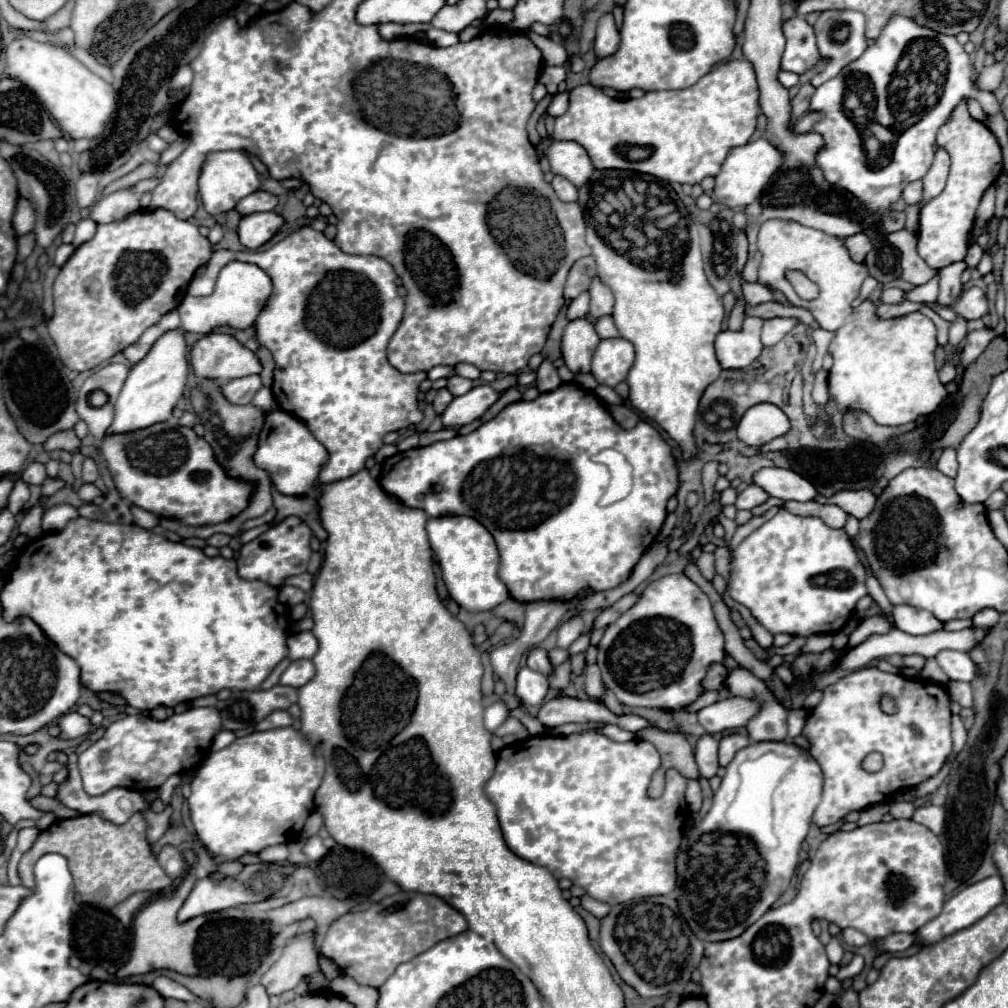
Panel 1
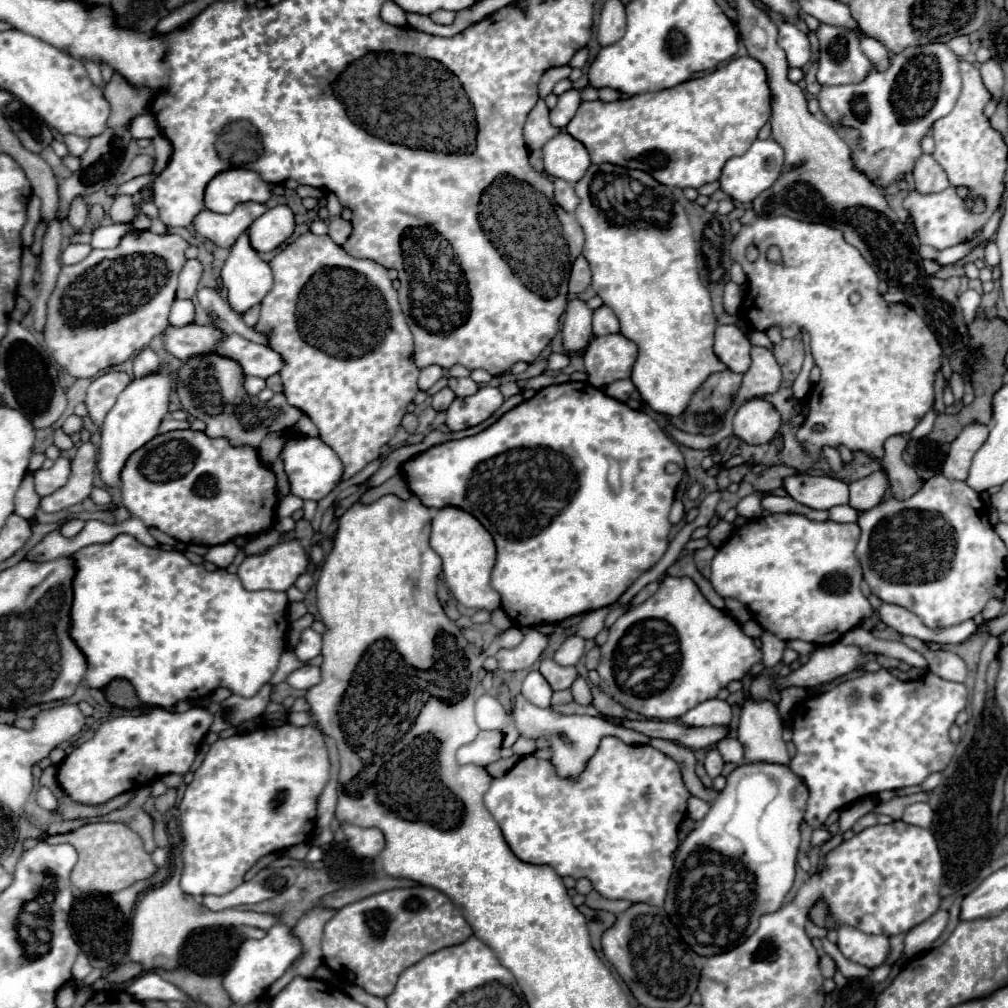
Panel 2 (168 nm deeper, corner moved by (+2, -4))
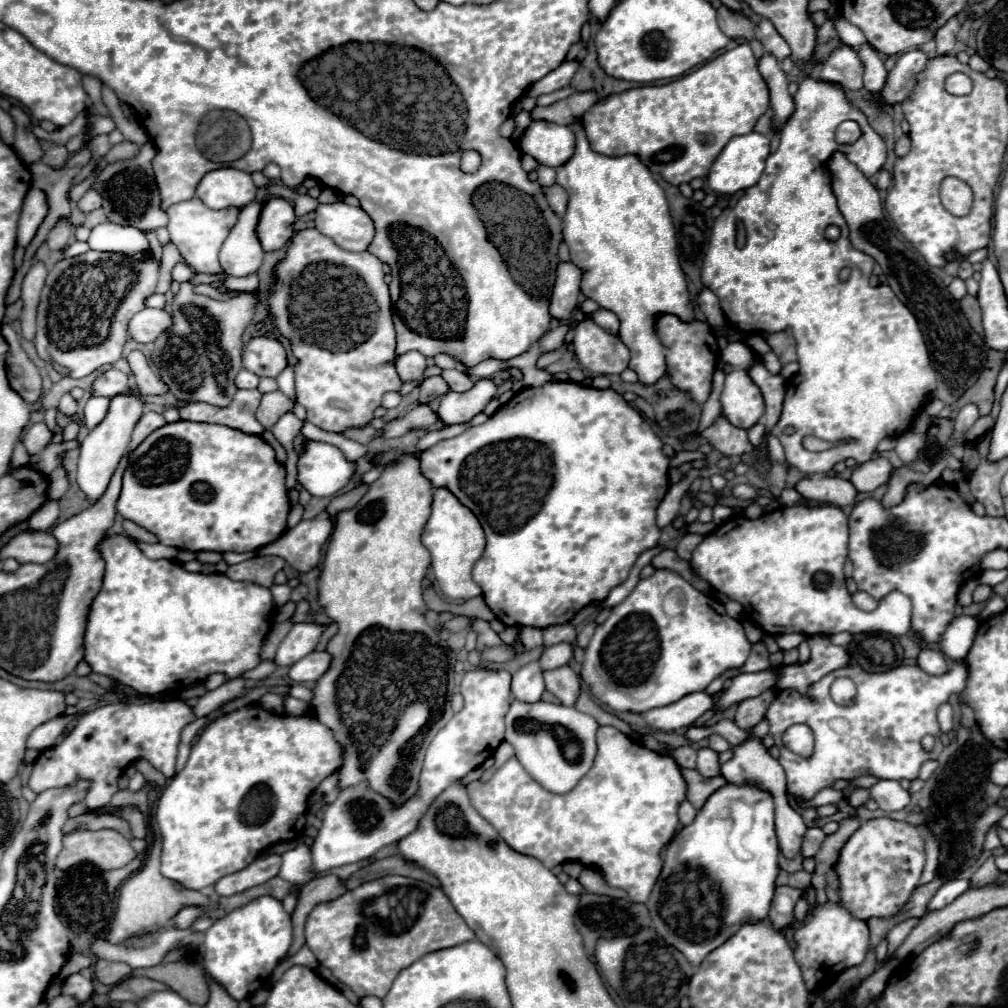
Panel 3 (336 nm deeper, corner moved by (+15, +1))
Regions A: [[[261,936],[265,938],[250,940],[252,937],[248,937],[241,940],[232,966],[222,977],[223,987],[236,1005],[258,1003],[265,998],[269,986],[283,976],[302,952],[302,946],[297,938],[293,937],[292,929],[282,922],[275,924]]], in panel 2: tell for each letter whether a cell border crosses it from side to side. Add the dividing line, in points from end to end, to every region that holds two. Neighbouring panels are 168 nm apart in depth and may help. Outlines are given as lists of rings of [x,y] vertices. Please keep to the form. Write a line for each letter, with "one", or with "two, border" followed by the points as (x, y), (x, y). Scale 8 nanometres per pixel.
A: one

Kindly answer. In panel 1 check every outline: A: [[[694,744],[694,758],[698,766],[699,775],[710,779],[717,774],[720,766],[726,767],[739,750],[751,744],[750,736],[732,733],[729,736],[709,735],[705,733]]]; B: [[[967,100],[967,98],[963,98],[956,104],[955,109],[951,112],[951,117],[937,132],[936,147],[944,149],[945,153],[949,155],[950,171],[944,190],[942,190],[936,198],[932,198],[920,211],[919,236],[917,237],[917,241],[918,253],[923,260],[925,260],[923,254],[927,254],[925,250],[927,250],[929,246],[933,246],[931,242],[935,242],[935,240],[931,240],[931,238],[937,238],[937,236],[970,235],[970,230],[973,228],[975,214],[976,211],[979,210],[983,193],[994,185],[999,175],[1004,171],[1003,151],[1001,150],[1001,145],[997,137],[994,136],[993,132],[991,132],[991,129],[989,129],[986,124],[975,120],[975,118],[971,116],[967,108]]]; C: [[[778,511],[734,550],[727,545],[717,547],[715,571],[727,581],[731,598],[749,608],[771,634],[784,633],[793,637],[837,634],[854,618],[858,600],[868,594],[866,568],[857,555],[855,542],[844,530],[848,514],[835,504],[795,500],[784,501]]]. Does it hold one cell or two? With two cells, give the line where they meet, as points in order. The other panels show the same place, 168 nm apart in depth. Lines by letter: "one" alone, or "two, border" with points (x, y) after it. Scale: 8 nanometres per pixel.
A: two, border (718, 738), (717, 761), (720, 765)
B: one
C: two, border (781, 507), (797, 515), (819, 517), (831, 527), (843, 528)

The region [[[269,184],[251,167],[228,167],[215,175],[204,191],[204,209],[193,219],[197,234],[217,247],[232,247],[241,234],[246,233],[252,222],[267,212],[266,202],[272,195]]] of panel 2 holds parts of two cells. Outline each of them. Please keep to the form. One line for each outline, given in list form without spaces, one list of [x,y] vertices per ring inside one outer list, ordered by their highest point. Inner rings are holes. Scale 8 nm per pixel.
[[[228,167],[215,175],[204,191],[204,209],[229,214],[242,202],[266,204],[272,195],[269,184],[251,167]]]
[[[242,202],[229,214],[218,214],[203,209],[193,219],[197,234],[217,247],[232,247],[241,234],[246,233],[252,222],[267,212],[267,206],[259,202]]]

